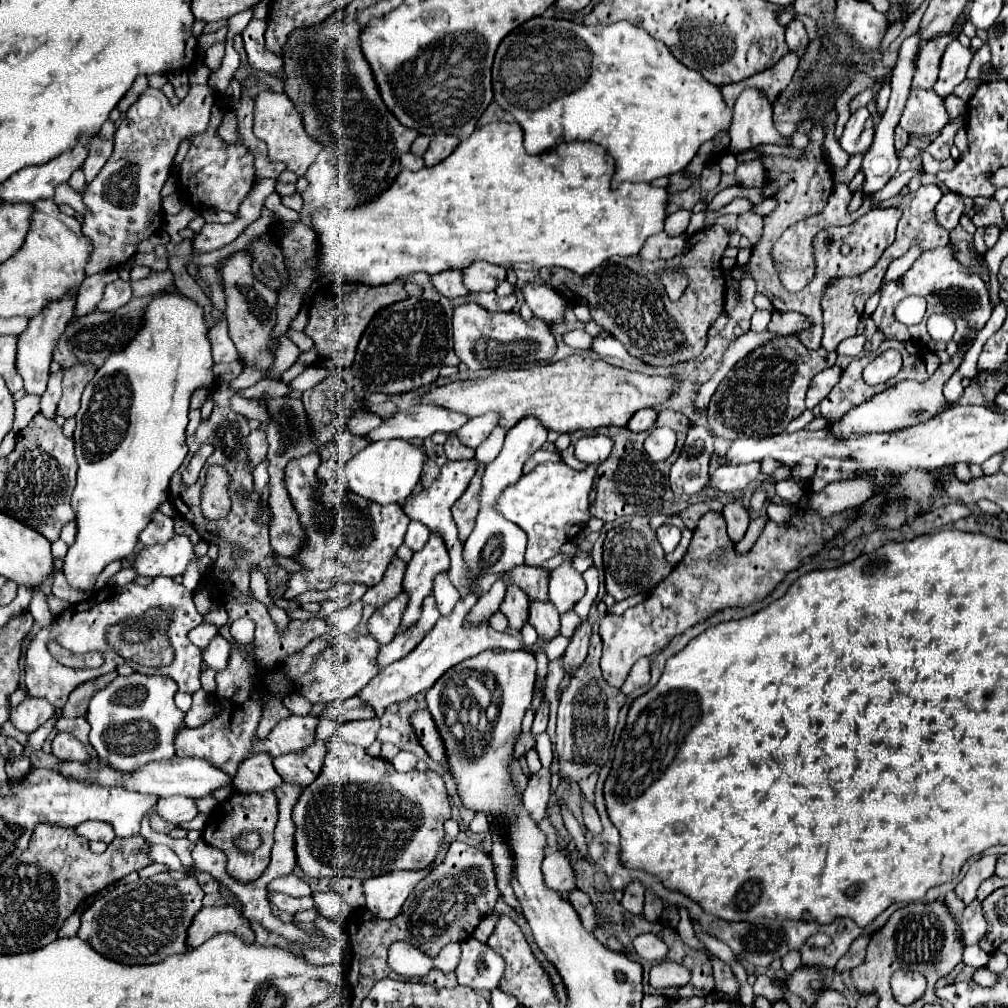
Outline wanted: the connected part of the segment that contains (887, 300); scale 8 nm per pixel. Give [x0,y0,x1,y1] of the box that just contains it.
[871,247,993,349]

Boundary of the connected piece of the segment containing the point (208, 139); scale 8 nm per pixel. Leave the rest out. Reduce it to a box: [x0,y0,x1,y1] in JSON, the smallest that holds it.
[181,105,255,213]

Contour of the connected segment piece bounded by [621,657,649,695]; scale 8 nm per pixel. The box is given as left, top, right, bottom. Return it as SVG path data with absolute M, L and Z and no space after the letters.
M643 657L643 659L639 659L639 661L631 667L631 671L629 671L629 675L627 675L627 679L625 679L621 691L623 691L625 695L629 695L633 689L645 685L647 681L649 681L649 657Z

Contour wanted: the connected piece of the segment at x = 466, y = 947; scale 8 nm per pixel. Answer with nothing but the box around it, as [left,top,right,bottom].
[455,937,503,991]

